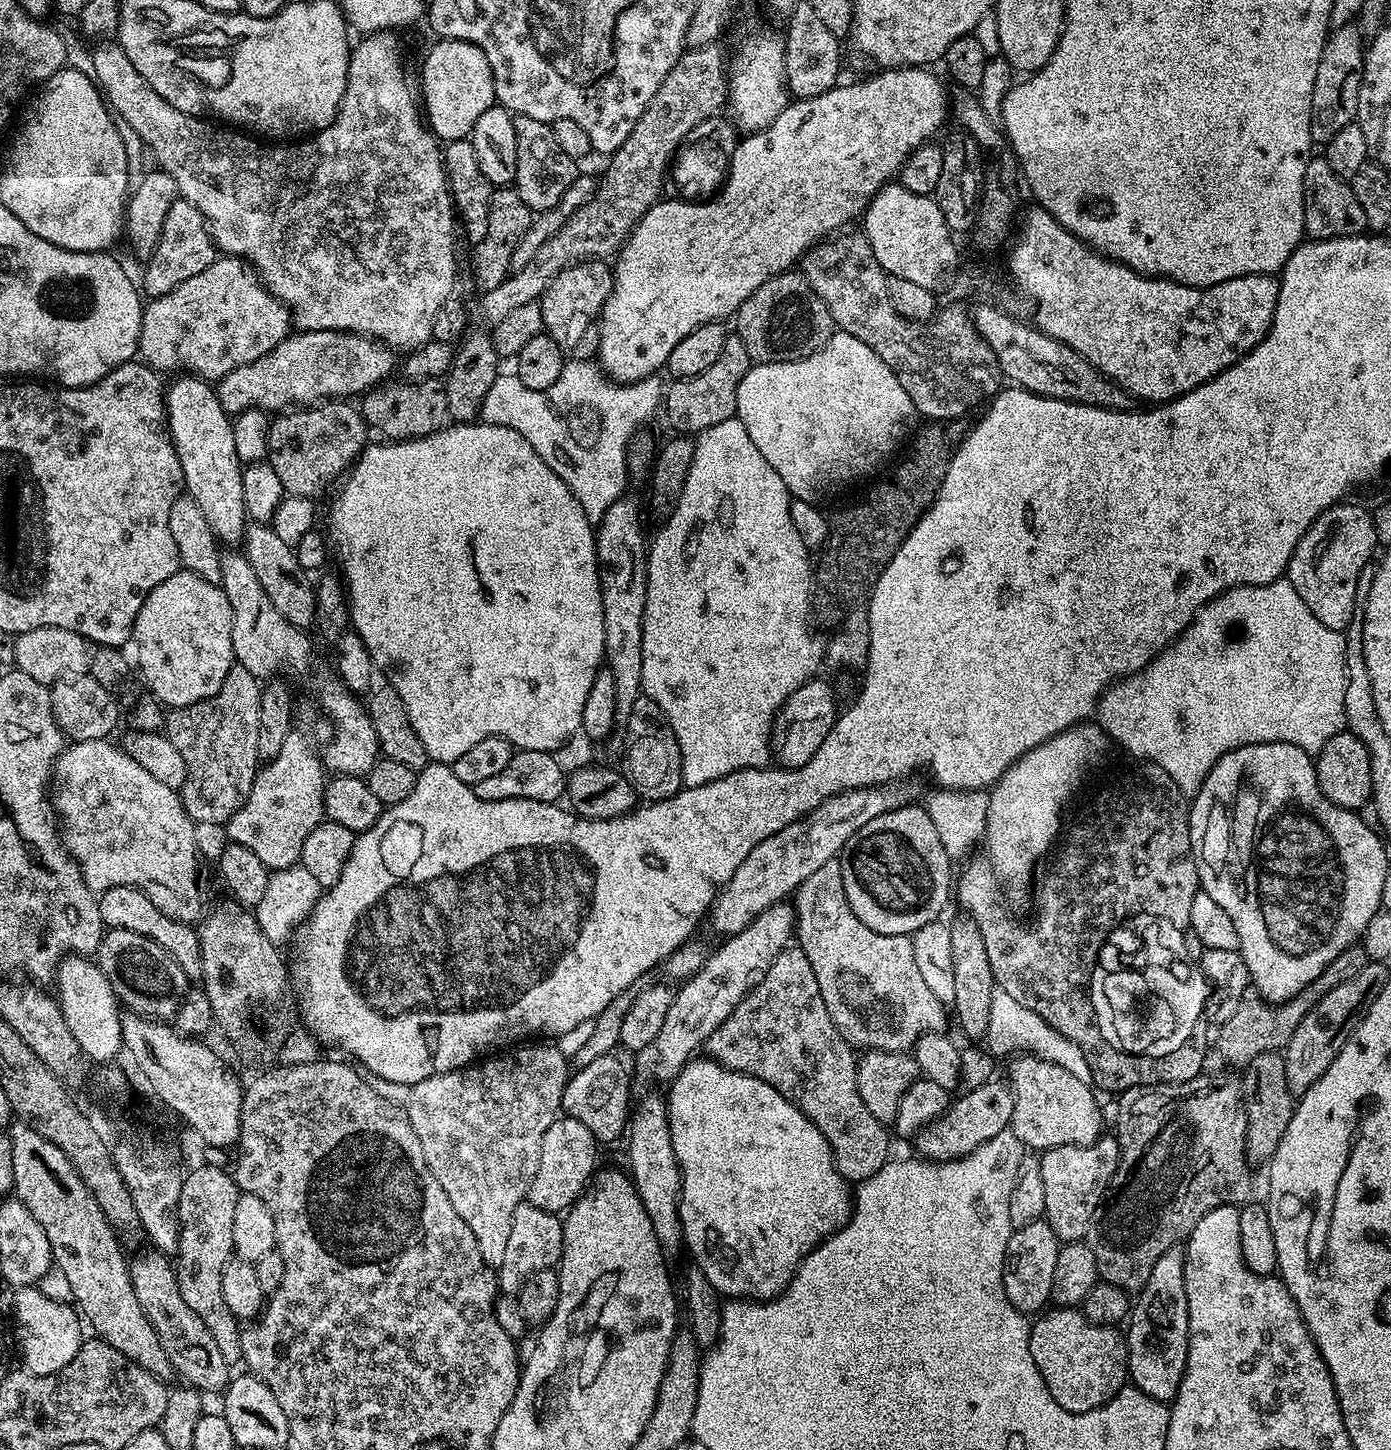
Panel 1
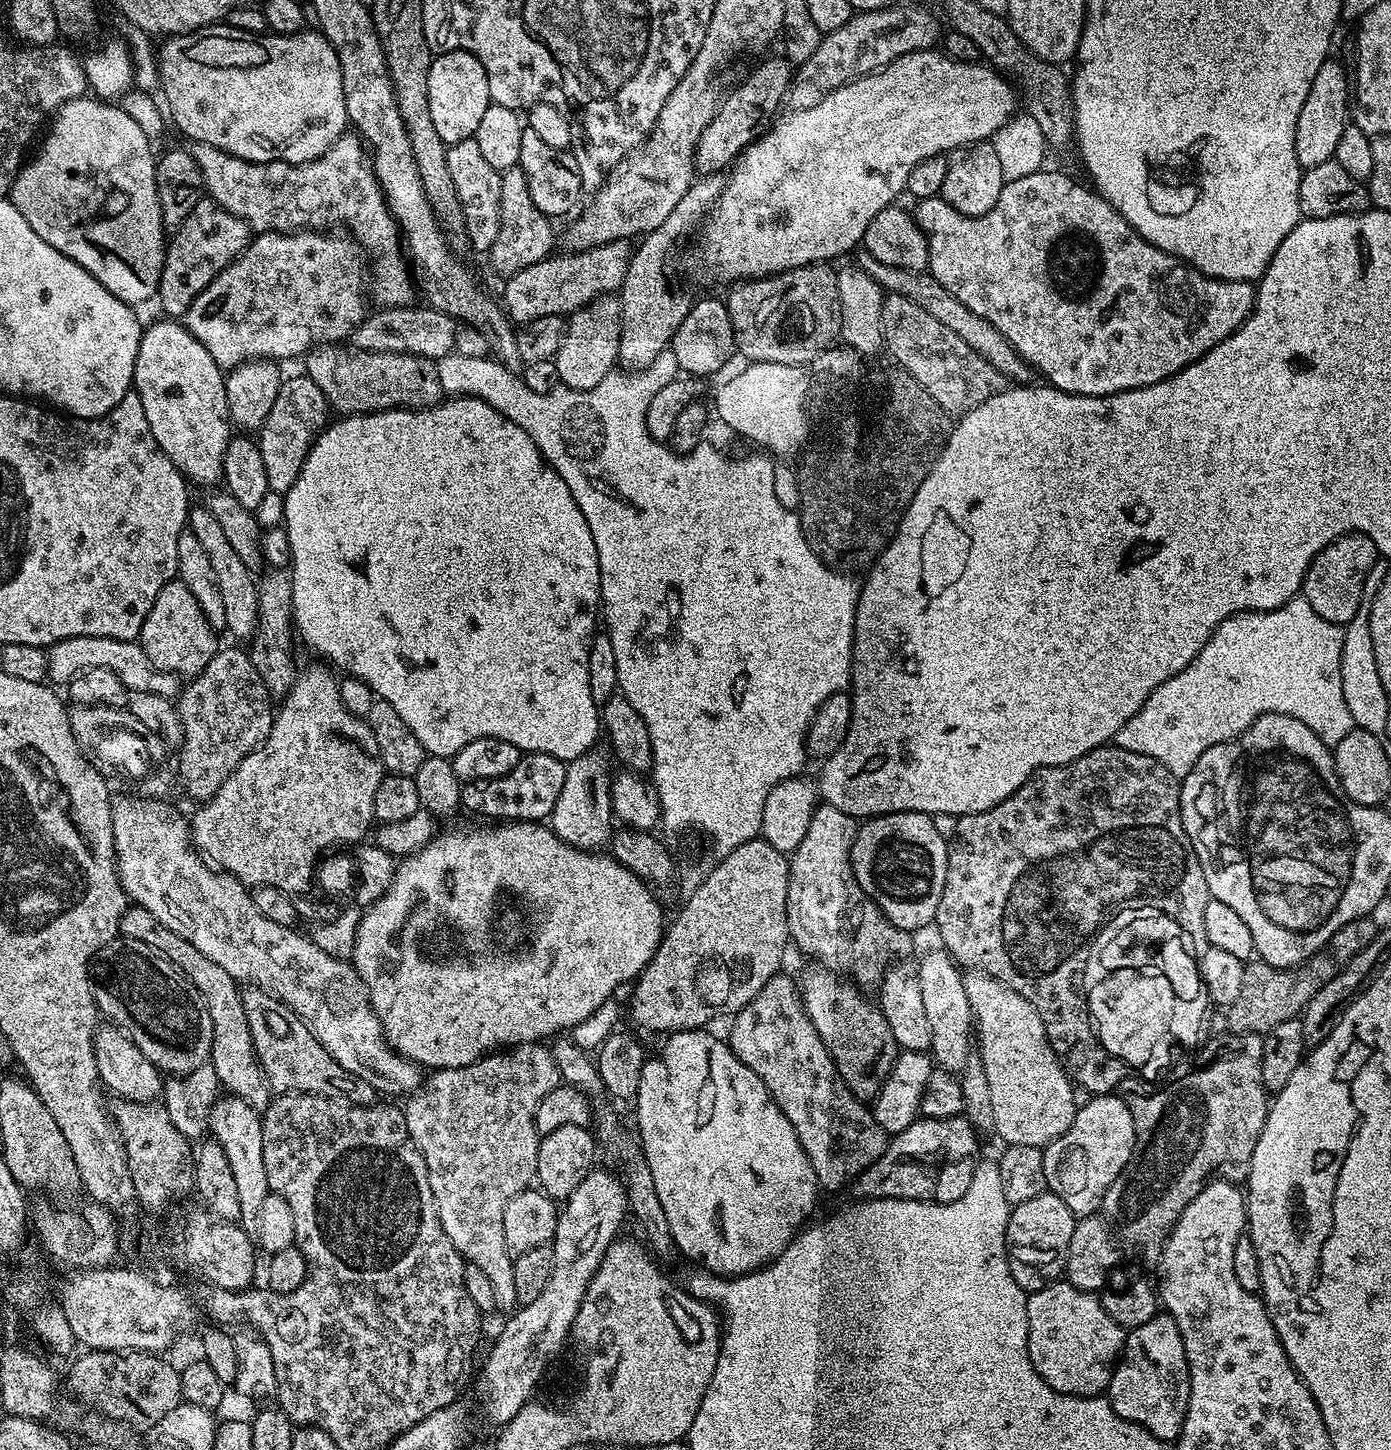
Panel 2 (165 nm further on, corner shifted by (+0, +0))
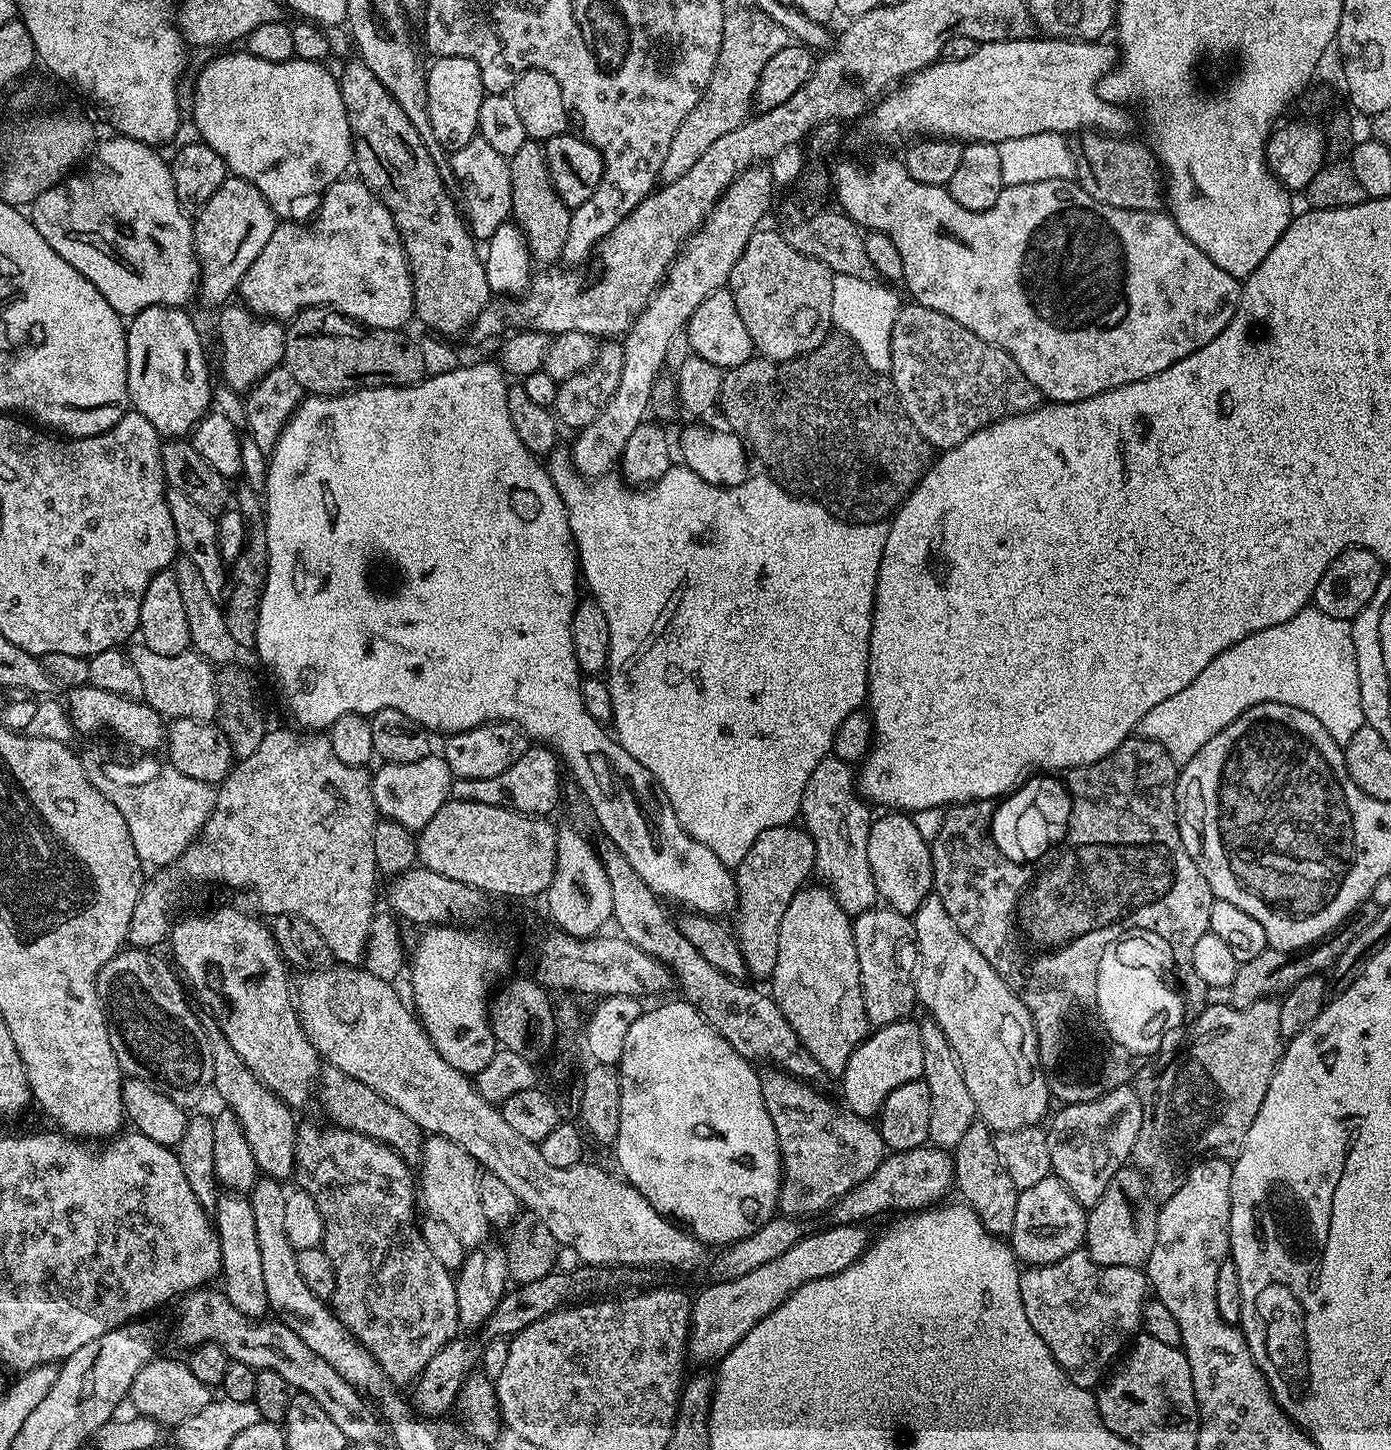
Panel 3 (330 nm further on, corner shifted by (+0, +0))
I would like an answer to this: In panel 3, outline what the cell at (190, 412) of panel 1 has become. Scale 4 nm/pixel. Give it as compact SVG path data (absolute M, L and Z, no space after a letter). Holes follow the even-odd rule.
M156 304L137 312L127 321L126 350L128 351L128 398L131 407L154 426L164 438L184 438L196 427L212 408L214 383L208 373L208 360L204 357L204 344L196 324L184 313L183 307L165 308Z

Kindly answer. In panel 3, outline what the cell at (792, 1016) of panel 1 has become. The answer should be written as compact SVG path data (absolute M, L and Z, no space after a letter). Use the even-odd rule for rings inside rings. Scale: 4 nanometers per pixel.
M785 1070L772 1071L776 1072L760 1072L760 1085L780 1147L782 1179L778 1208L786 1216L809 1218L808 1216L822 1211L823 1208L824 1211L831 1209L838 1198L854 1190L863 1180L872 1177L886 1155L884 1139L879 1127L871 1119L854 1114L847 1106L839 1103L836 1105L834 1101L827 1100L808 1080L800 1079Z

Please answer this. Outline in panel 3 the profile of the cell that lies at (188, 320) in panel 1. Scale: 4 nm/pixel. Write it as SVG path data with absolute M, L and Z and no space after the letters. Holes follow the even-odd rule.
M348 179L335 180L324 191L320 208L307 226L300 222L277 223L274 234L270 234L270 242L266 242L266 250L254 258L254 266L240 279L238 296L249 312L261 318L287 322L307 308L330 308L365 328L382 330L403 329L404 323L413 319L412 275L398 226L394 226L390 210L386 210L363 180Z

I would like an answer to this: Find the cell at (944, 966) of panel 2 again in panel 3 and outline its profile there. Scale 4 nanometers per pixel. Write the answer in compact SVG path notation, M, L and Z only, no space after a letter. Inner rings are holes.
M928 1018L920 1024L922 1038L922 1054L924 1055L924 1074L922 1079L930 1086L930 1130L929 1141L935 1147L945 1150L955 1149L956 1143L966 1134L966 1126L977 1119L974 1098L970 1098L970 1090L962 1078L962 1070L946 1034L935 1020Z

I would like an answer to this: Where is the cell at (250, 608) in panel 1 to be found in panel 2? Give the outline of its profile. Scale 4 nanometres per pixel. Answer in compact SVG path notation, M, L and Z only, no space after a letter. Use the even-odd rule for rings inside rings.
M193 507L189 511L186 528L197 536L198 542L202 542L202 547L206 549L206 554L210 558L210 566L214 569L214 578L218 578L218 590L222 593L222 603L226 609L227 635L244 640L240 642L251 641L258 618L258 598L253 573L249 572L246 566L242 566L242 558L238 558L238 553L230 547L230 541L226 539L226 534L214 519L214 514L210 514L208 507Z

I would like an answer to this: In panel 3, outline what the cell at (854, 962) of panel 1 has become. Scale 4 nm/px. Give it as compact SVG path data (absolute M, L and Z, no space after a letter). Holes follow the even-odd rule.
M830 754L822 762L818 762L818 766L814 766L814 774L810 774L802 794L799 819L814 842L815 871L818 876L820 872L822 879L828 880L824 882L832 896L852 918L859 916L861 912L869 912L878 904L874 874L870 870L866 854L872 829L867 807L869 805L858 795L854 772L849 764Z

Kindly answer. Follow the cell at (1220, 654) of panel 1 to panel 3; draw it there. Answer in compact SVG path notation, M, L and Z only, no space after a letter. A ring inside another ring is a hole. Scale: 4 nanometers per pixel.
M1309 606L1278 626L1270 626L1242 638L1242 642L1222 650L1222 654L1218 654L1218 658L1214 658L1214 662L1210 662L1210 666L1206 666L1206 670L1186 686L1186 690L1178 690L1178 694L1166 698L1166 702L1158 702L1158 706L1142 718L1138 732L1143 739L1161 744L1172 761L1183 766L1198 754L1198 750L1202 750L1202 746L1206 746L1206 742L1210 742L1210 738L1214 738L1214 734L1226 730L1226 726L1246 710L1268 700L1306 710L1306 714L1318 718L1318 722L1326 726L1326 734L1330 734L1336 744L1348 744L1350 738L1365 727L1362 694L1358 694L1358 658L1354 654L1351 623L1342 618L1330 618L1330 614L1322 614L1322 610Z

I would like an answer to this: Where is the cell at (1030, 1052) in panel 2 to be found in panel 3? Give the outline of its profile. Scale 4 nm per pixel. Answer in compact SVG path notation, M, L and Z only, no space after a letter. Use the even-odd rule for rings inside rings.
M929 894L922 902L922 906L918 906L918 910L914 914L914 923L916 926L916 950L918 953L918 971L916 974L916 998L921 1005L925 1004L929 1008L931 1019L946 1034L946 1038L950 1042L950 1046L954 1050L954 1054L960 1063L962 1070L962 1078L966 1082L967 1088L970 1090L970 1098L974 1098L974 1106L979 1119L983 1120L993 1133L1009 1132L1010 1130L1018 1130L1019 1128L1031 1128L1041 1123L1040 1119L1044 1115L1047 1117L1048 1100L1050 1101L1050 1093L1048 1090L1048 1077L1044 1075L1044 1070L1040 1066L1040 1051L1038 1050L1038 1038L1036 1037L1036 1027L1032 1021L1030 1010L1021 1002L1001 976L994 970L994 966L990 966L990 962L986 962L986 958L982 958L982 954L978 954L978 950L966 938L966 934L962 934L962 930L958 930L958 926L954 926L954 918L950 918L950 914L946 914L946 910L942 906L942 898L935 894Z

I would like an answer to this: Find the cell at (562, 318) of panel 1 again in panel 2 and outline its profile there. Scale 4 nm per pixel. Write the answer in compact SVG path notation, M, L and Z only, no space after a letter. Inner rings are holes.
M615 295L599 296L566 320L562 346L555 354L558 378L565 388L590 390L617 367L619 361L620 301Z

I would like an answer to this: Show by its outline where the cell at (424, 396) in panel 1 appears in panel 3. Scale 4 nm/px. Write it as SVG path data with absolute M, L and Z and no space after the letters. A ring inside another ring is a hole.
M307 308L287 321L284 330L283 368L294 374L298 386L313 396L342 396L360 388L408 388L425 379L422 350L419 343L407 336L407 331L391 328L365 328L355 320L330 308Z

